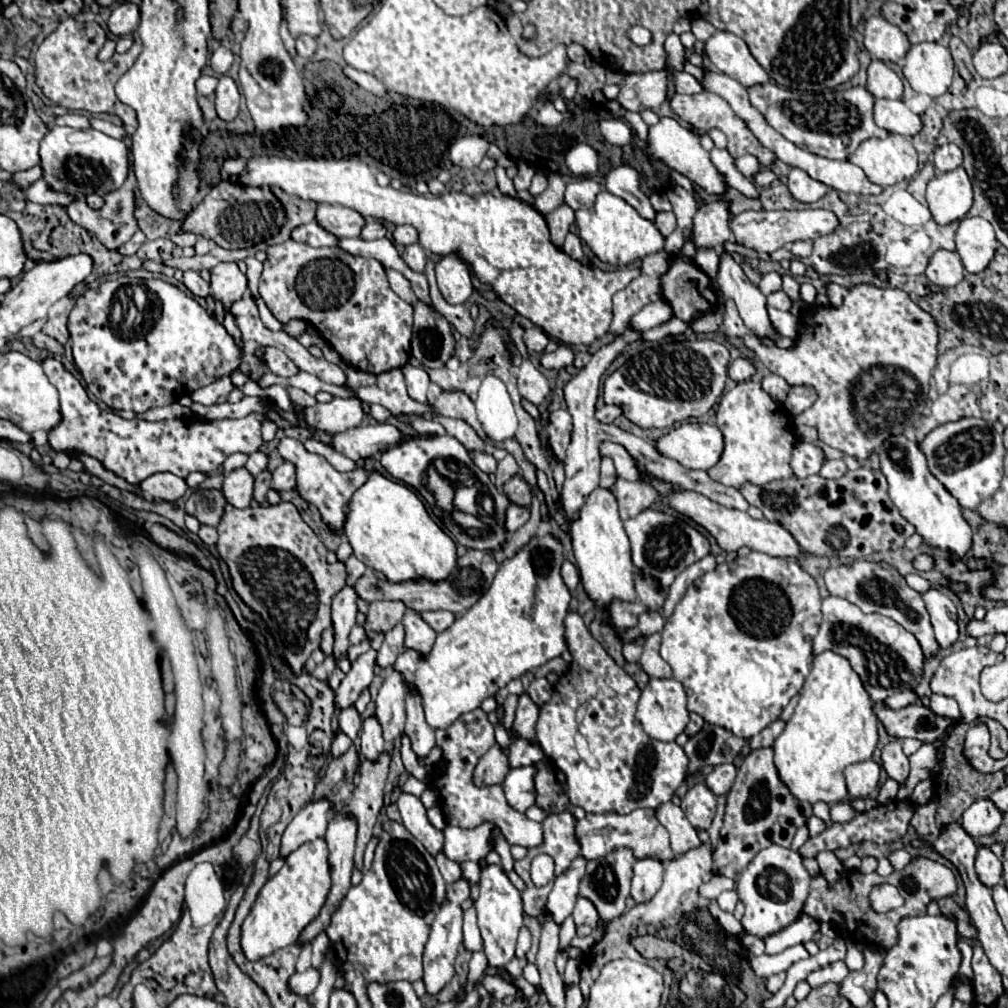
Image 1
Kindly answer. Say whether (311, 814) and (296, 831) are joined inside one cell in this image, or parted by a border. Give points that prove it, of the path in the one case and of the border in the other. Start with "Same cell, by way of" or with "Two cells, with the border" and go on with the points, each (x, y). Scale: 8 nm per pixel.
Same cell, by way of (306, 825)

